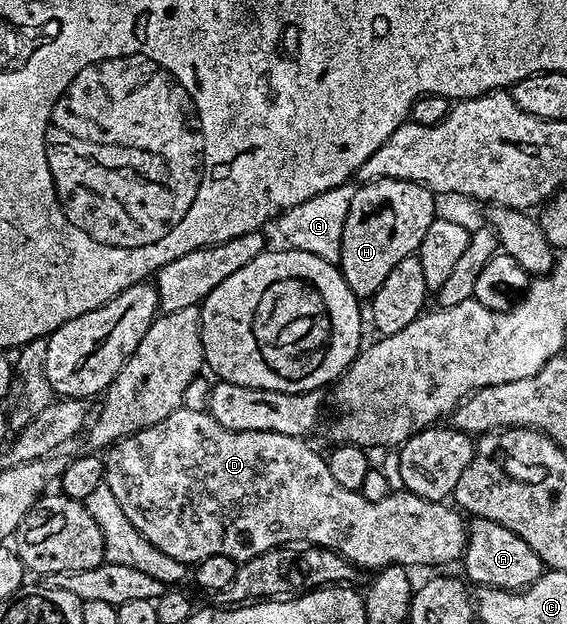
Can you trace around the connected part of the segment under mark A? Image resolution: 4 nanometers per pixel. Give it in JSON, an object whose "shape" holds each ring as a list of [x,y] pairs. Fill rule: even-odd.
{"shape":[[[476,517],[470,519],[467,527],[467,548],[461,559],[462,566],[462,573],[472,583],[475,581],[476,587],[492,586],[498,590],[517,591],[535,583],[545,569],[541,556],[537,556],[537,552],[533,552],[517,532],[509,532],[509,528],[493,520]]]}

